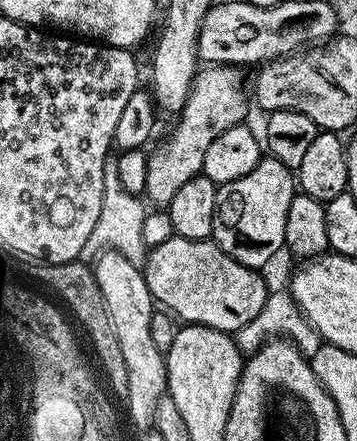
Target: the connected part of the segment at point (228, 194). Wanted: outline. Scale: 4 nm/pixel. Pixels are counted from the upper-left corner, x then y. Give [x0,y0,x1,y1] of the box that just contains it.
[211,157,298,268]

